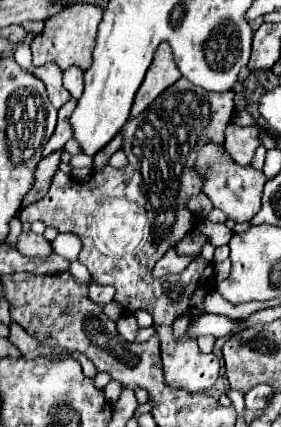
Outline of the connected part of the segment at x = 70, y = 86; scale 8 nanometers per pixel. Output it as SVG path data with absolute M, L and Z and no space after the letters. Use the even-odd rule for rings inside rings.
M72 66L64 72L64 86L74 96L80 98L84 90L84 70L80 66Z

